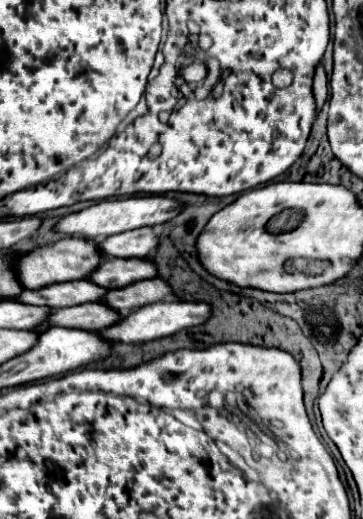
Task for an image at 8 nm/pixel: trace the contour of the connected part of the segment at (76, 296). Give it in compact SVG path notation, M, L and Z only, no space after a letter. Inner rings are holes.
M88 278L74 280L74 282L62 282L62 284L50 284L40 290L26 290L16 300L22 304L36 304L36 306L48 306L52 310L64 308L64 306L78 306L86 302L100 300L106 294L104 288L96 286Z

